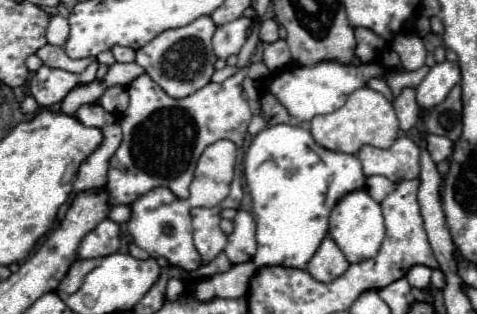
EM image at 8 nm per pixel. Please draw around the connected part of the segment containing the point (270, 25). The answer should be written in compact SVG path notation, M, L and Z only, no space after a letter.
M268 19L260 27L260 41L264 43L274 43L278 39L278 23L274 19Z

